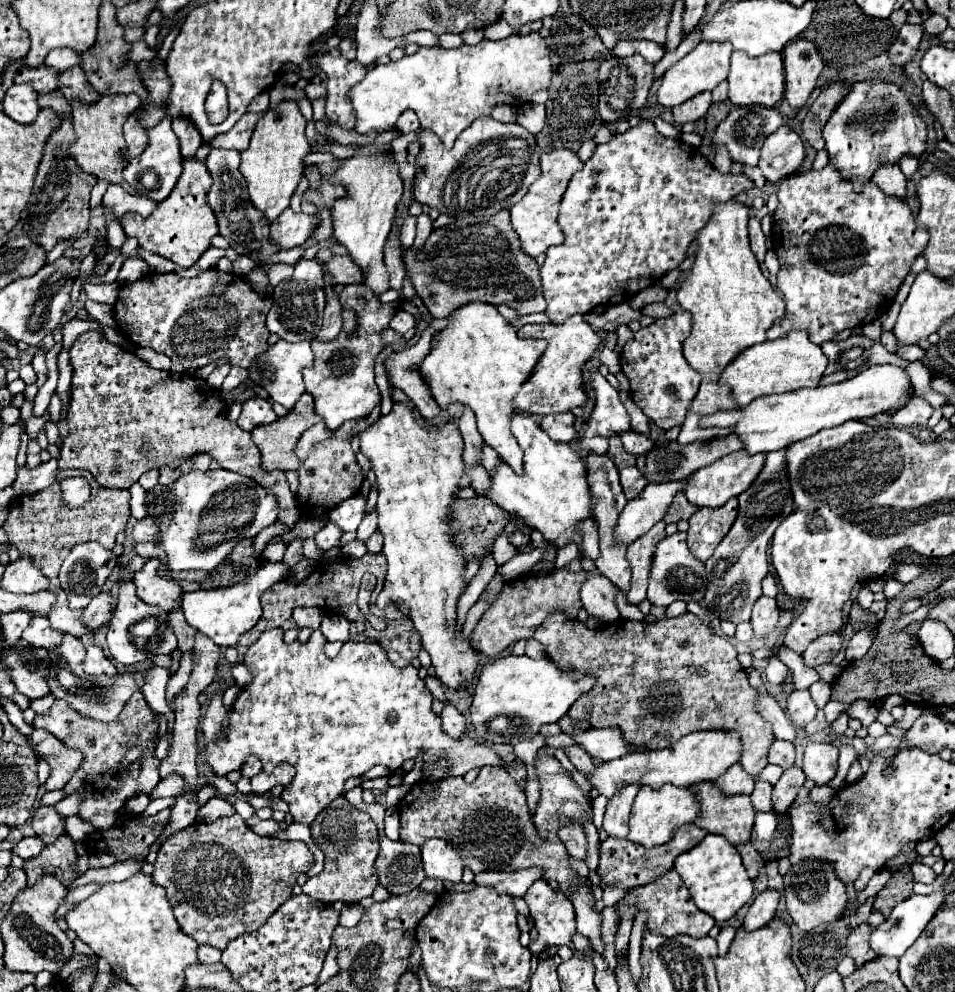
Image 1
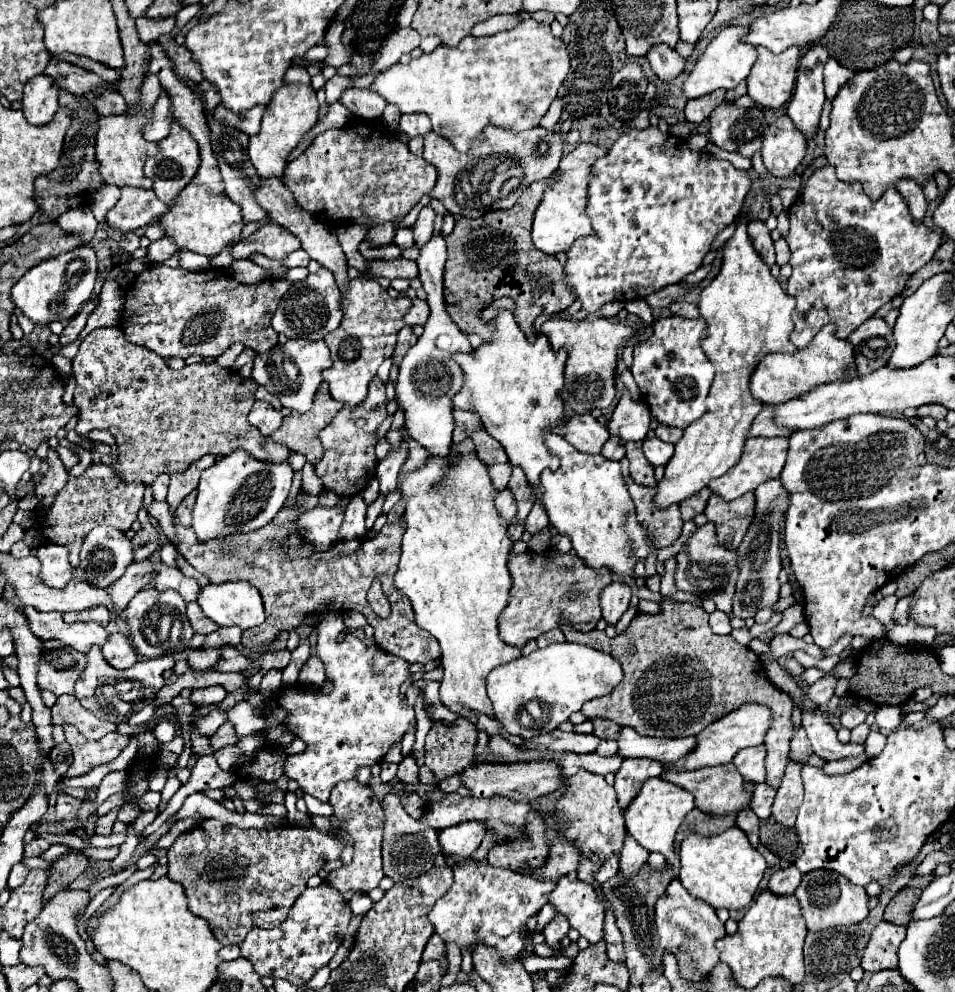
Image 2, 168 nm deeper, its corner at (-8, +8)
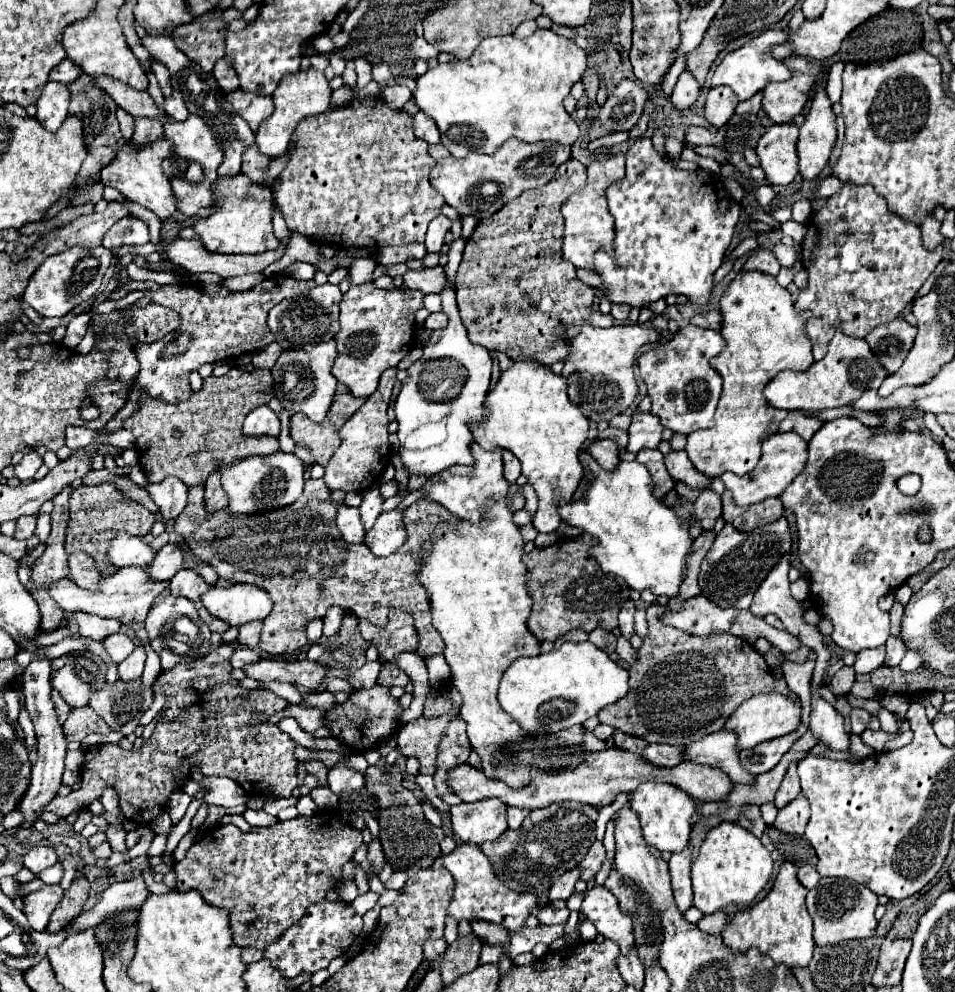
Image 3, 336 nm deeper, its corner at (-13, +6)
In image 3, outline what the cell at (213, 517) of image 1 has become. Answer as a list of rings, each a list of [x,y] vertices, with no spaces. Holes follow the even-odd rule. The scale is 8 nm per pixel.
[[[275,452],[271,456],[247,456],[227,468],[221,470],[221,486],[223,492],[227,494],[227,506],[223,512],[229,514],[261,514],[261,512],[271,512],[283,506],[293,504],[301,492],[303,492],[303,460],[299,460],[295,454],[285,454],[285,452]]]

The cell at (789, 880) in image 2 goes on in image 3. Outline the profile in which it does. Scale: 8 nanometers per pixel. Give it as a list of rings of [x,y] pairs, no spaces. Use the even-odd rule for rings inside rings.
[[[805,864],[805,866],[801,866],[799,870],[797,870],[797,878],[799,878],[799,882],[807,888],[807,890],[811,890],[817,882],[819,882],[819,874],[817,874],[817,870],[811,866],[811,864]]]

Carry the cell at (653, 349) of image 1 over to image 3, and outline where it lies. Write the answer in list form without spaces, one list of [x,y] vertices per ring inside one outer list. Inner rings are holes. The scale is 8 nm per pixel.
[[[687,324],[677,330],[669,342],[639,356],[637,364],[651,398],[651,414],[655,414],[665,428],[691,434],[699,428],[713,426],[713,416],[721,394],[721,376],[711,368],[709,360],[719,354],[723,346],[723,336],[717,330]]]

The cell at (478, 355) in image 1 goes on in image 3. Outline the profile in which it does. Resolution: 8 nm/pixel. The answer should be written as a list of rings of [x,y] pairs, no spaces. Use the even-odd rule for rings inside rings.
[[[535,358],[513,360],[507,370],[501,370],[495,388],[487,392],[483,410],[483,420],[473,426],[475,442],[485,450],[511,450],[519,458],[523,474],[539,496],[533,526],[537,532],[555,532],[561,524],[557,514],[559,494],[569,498],[583,478],[577,452],[589,430],[587,418],[567,398],[567,378],[557,376]]]

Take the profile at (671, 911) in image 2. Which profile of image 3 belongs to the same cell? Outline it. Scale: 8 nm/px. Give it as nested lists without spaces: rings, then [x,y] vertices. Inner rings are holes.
[[[685,848],[679,854],[673,854],[669,860],[669,874],[673,886],[673,898],[681,914],[693,906],[691,892],[691,848]]]

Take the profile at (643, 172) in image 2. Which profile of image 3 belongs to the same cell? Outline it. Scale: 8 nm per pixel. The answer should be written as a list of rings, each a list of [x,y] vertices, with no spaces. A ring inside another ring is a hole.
[[[637,138],[637,140],[631,144],[631,148],[627,150],[627,174],[625,174],[625,178],[611,182],[611,186],[607,188],[607,202],[609,202],[609,212],[611,212],[611,216],[615,218],[613,254],[609,254],[605,248],[599,248],[599,250],[595,252],[595,256],[593,256],[593,268],[595,268],[595,272],[599,274],[599,278],[601,278],[601,282],[603,282],[603,286],[601,286],[599,290],[603,290],[603,294],[607,296],[607,300],[609,300],[611,304],[621,304],[621,302],[625,302],[625,304],[629,304],[629,306],[641,308],[641,306],[645,306],[645,304],[649,304],[649,302],[655,302],[655,300],[659,300],[659,298],[665,298],[667,294],[685,294],[685,296],[689,296],[689,300],[695,302],[695,304],[707,304],[707,300],[709,300],[709,296],[711,296],[711,288],[713,288],[713,274],[715,274],[715,270],[717,270],[717,268],[721,266],[721,262],[723,262],[723,256],[725,256],[725,252],[727,252],[727,248],[729,248],[729,242],[731,242],[731,238],[733,238],[733,232],[735,232],[735,224],[737,224],[737,220],[739,220],[739,216],[741,216],[741,204],[731,198],[729,190],[723,186],[721,176],[713,176],[713,174],[709,174],[709,172],[705,172],[705,170],[701,170],[701,168],[697,168],[697,170],[681,170],[681,168],[675,168],[671,160],[667,160],[665,156],[661,156],[661,154],[655,150],[653,142],[651,142],[649,138]]]

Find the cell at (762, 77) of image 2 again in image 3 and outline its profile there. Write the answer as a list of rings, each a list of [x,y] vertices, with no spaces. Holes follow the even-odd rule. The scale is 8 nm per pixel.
[[[789,56],[783,64],[791,70],[791,78],[785,82],[769,82],[763,88],[763,110],[777,124],[791,122],[793,116],[801,114],[821,70],[819,60],[805,56]]]

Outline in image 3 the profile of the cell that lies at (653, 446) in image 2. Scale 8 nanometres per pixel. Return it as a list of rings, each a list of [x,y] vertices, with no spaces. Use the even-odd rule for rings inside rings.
[[[671,450],[667,456],[665,456],[665,468],[667,472],[673,476],[673,480],[681,480],[693,488],[703,488],[707,486],[711,480],[709,478],[703,478],[693,466],[691,466],[691,460],[687,458],[687,454],[683,450]]]

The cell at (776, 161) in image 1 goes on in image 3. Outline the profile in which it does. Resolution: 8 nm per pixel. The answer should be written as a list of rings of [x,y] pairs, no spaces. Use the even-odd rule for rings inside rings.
[[[773,124],[757,144],[757,156],[769,184],[789,186],[799,174],[797,156],[799,128],[795,124]]]

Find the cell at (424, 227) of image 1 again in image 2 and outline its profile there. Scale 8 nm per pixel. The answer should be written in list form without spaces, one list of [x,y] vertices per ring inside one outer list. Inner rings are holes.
[[[434,234],[428,244],[420,248],[420,258],[416,260],[420,268],[420,282],[422,288],[428,294],[428,306],[430,306],[430,318],[424,326],[424,334],[418,338],[418,342],[408,350],[404,360],[400,362],[400,374],[396,380],[396,402],[398,408],[404,410],[404,428],[406,436],[400,442],[398,448],[392,448],[380,462],[378,462],[378,480],[380,480],[380,494],[388,494],[398,488],[398,476],[402,470],[402,464],[408,456],[408,444],[406,440],[416,440],[422,448],[428,450],[428,456],[450,456],[450,444],[452,444],[452,432],[455,424],[453,419],[452,398],[462,388],[462,370],[456,362],[438,362],[438,360],[450,360],[456,352],[472,352],[472,344],[468,342],[466,334],[460,332],[460,328],[452,322],[452,318],[446,312],[444,304],[444,264],[446,264],[446,242],[442,234]]]

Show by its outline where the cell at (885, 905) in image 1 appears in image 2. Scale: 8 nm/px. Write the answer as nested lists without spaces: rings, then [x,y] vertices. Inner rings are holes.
[[[932,874],[930,876],[916,876],[908,888],[900,890],[896,894],[896,898],[892,898],[890,904],[886,906],[886,912],[884,912],[886,922],[906,926],[910,922],[910,912],[914,910],[914,904],[918,902],[922,888],[928,886],[932,880],[934,880]]]

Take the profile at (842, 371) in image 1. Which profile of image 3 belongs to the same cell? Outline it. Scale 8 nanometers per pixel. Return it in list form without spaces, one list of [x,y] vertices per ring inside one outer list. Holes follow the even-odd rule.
[[[895,318],[887,324],[879,324],[877,328],[873,328],[865,336],[865,342],[871,346],[871,352],[881,362],[881,366],[891,374],[903,364],[913,338],[915,326],[907,324],[903,318]]]

